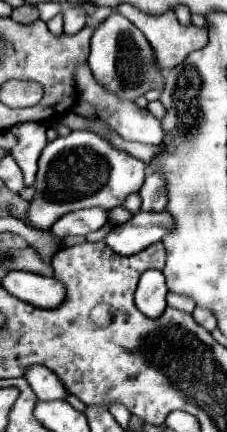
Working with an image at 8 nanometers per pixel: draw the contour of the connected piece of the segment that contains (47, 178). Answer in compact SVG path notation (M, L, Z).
M72 130L66 138L48 142L38 160L38 174L34 182L34 198L26 210L26 222L38 230L50 230L50 226L64 214L100 206L112 210L122 206L124 198L138 192L144 184L146 164L126 152L112 148L108 140L90 130Z

